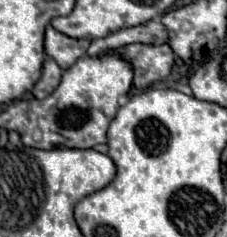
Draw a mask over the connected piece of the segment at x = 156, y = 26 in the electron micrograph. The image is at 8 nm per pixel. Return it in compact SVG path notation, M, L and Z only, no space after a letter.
M150 20L150 22L134 26L134 28L118 30L114 34L106 36L106 38L92 40L86 54L96 56L100 52L114 50L114 48L120 48L120 46L126 46L126 44L150 44L150 46L168 44L168 30L166 30L166 26L162 26L162 22Z

